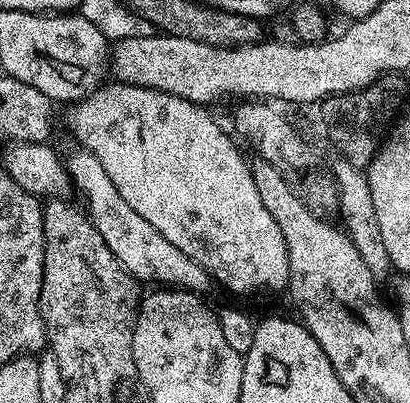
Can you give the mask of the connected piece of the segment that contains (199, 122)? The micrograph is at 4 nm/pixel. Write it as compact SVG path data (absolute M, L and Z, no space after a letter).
M105 82L88 96L77 100L70 108L73 109L66 114L65 120L69 123L74 138L81 143L78 145L84 151L91 153L97 159L99 166L103 166L103 170L107 172L107 178L111 178L111 182L115 184L115 190L119 190L123 202L127 202L127 206L131 206L131 210L135 210L139 218L147 218L147 222L151 222L151 226L155 226L155 230L159 230L159 234L163 234L163 238L167 238L171 246L179 246L179 250L183 250L187 258L191 258L193 262L199 262L199 266L203 266L216 283L218 280L233 292L255 292L259 288L266 288L267 291L273 292L276 288L284 289L288 285L289 259L287 258L287 246L283 242L283 234L280 233L275 218L271 218L267 206L263 206L263 198L259 198L259 190L255 190L252 167L247 160L245 164L240 150L229 141L228 134L213 121L208 107L193 104L175 94L167 94L154 88L120 82Z

